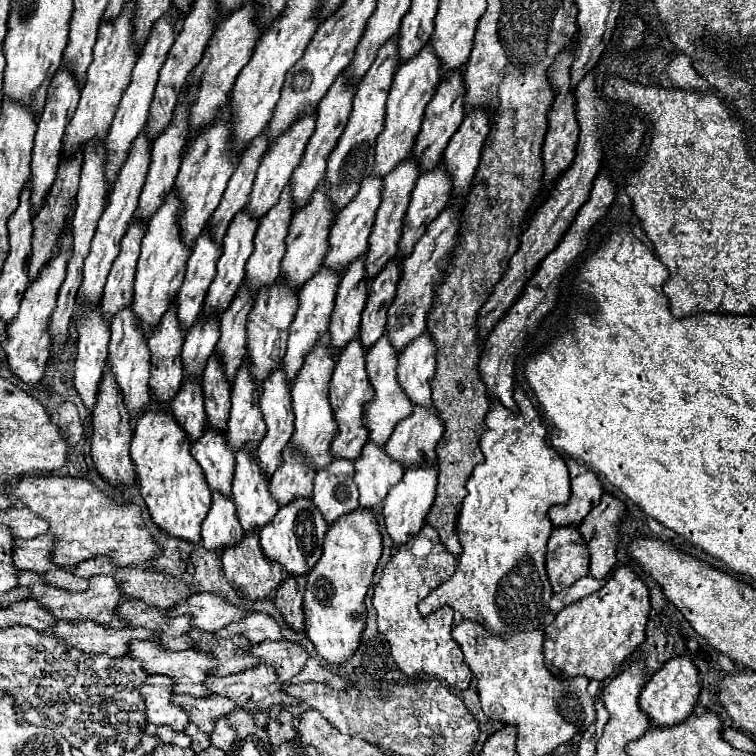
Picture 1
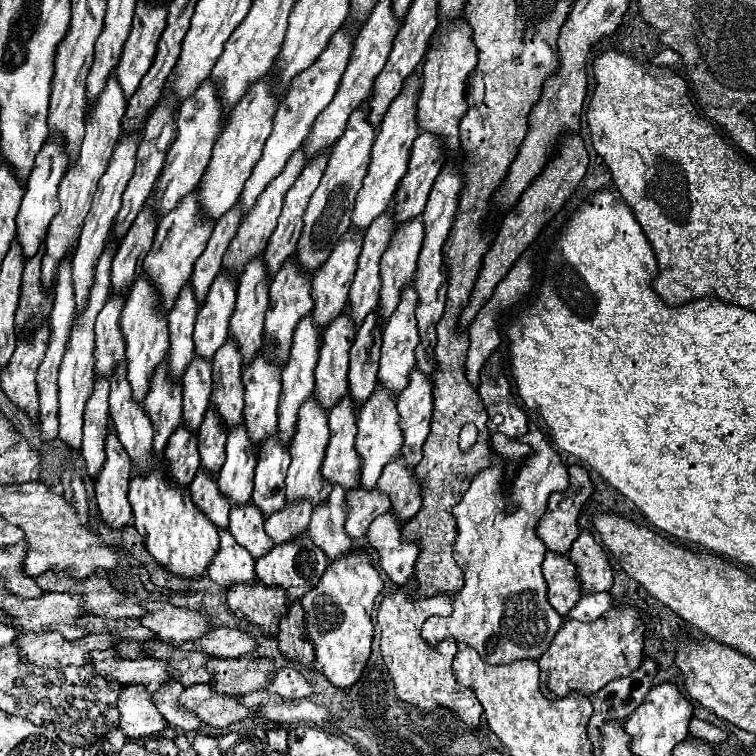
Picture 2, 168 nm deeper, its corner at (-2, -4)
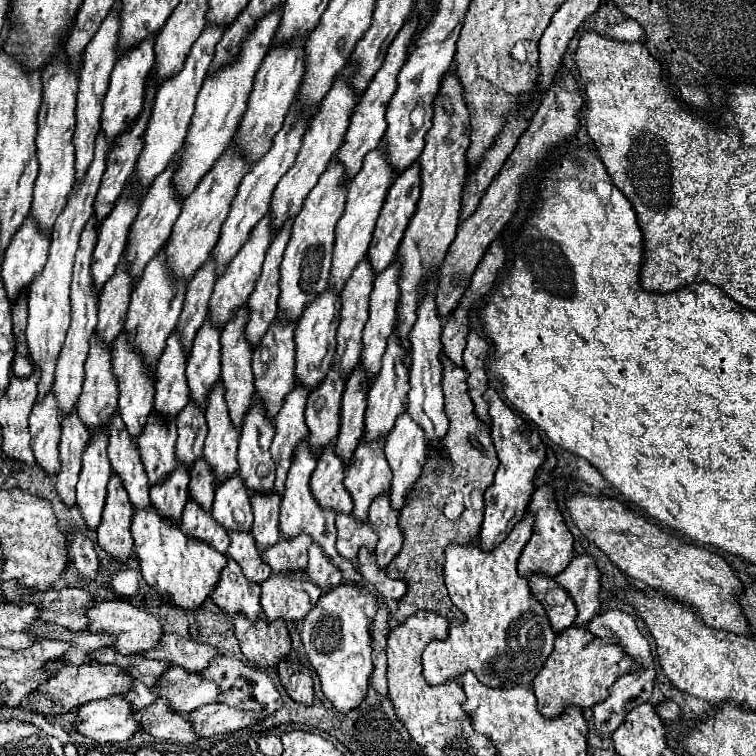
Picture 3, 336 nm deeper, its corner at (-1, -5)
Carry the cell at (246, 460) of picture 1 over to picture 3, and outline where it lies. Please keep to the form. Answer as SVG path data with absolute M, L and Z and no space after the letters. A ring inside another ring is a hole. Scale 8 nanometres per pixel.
M231 531L229 533L231 537L231 545L229 545L229 557L233 557L243 573L255 581L255 583L261 583L269 577L271 573L271 567L263 561L261 557L261 551L257 549L257 543L251 535L251 531Z

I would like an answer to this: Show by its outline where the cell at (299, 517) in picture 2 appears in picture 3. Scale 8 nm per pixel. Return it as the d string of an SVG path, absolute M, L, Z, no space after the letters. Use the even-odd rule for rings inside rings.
M299 533L297 537L281 537L275 545L263 551L265 563L271 565L273 571L297 571L307 565L307 547L313 539L309 535Z

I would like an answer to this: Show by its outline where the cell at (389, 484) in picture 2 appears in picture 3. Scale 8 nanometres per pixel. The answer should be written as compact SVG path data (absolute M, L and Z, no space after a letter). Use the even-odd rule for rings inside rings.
M389 493L375 497L369 509L369 521L379 531L379 543L375 549L379 567L387 567L389 561L399 553L403 543L403 533L399 529L399 511L393 509Z

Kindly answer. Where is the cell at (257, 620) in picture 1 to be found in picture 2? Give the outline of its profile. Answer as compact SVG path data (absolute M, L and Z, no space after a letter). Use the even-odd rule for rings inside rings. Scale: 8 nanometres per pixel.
M224 626L224 628L210 630L210 634L206 634L204 638L180 642L178 648L204 652L212 658L240 658L240 656L252 652L256 648L256 642L248 634Z

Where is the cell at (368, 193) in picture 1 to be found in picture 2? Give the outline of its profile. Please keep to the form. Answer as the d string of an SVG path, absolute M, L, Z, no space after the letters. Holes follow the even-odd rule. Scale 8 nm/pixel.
M346 232L342 236L342 244L338 242L338 246L332 250L330 258L326 260L326 264L320 270L316 270L316 274L312 278L312 300L314 300L312 320L316 322L320 332L346 308L348 290L350 290L350 282L354 278L358 254L362 252L362 238L364 236L360 232Z

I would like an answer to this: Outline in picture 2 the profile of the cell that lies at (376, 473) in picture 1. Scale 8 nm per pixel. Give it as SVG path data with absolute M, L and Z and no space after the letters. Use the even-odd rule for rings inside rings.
M350 490L346 492L346 504L350 506L346 516L346 534L356 540L362 538L370 522L390 510L390 500L378 490Z

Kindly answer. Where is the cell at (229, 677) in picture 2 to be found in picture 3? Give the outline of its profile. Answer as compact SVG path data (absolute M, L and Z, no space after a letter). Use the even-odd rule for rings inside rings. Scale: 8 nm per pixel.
M173 665L165 673L163 683L155 685L153 689L159 693L159 697L169 699L173 711L181 713L217 703L217 699L223 695L223 689L211 679L205 679L201 673L191 673L177 665Z

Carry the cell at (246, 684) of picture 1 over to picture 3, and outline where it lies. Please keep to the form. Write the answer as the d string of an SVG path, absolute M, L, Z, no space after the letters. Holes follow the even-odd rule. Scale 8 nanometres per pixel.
M157 699L153 705L137 711L137 719L141 719L141 727L149 731L155 739L159 741L169 739L173 743L191 745L197 741L197 733L187 717L189 713L173 711L167 699Z

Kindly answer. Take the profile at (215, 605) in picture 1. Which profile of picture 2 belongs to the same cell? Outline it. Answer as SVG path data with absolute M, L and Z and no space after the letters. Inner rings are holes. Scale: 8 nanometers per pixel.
M144 600L140 602L140 606L146 608L146 614L140 618L140 624L154 632L154 638L160 642L180 644L184 640L200 638L210 630L206 618L198 612L152 600Z

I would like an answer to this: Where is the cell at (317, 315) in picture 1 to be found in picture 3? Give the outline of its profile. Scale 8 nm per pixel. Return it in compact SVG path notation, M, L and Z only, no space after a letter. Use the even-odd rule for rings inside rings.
M295 383L295 389L289 395L285 395L283 407L279 409L279 413L273 419L277 435L275 435L273 445L271 445L271 455L273 455L273 461L277 465L275 489L279 493L283 491L287 469L291 467L293 449L309 433L307 425L305 425L305 417L303 417L307 397L309 397L309 391L303 385Z

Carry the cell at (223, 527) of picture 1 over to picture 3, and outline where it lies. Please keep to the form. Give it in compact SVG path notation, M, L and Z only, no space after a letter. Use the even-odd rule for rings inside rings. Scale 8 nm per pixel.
M229 557L227 565L221 571L217 587L211 593L211 599L225 613L229 613L229 615L243 613L255 621L261 615L259 593L261 593L261 587L257 583L249 581L241 573L241 567L237 565L237 561L233 561Z

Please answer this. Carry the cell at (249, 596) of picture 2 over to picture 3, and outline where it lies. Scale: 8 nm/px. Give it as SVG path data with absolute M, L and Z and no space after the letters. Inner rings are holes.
M237 613L233 623L243 655L261 667L273 667L281 657L291 653L291 637L283 619L267 621L259 617L257 621L249 621L243 613Z

